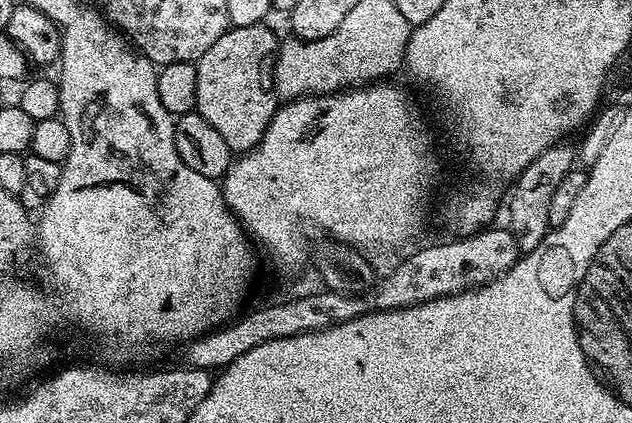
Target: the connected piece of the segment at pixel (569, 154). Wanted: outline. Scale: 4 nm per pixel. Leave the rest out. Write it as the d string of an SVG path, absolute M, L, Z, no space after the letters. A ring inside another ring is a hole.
M562 143L555 147L547 147L543 155L538 155L533 162L527 163L527 167L512 182L513 190L509 193L509 222L507 228L517 240L517 248L522 254L530 253L535 247L541 245L541 241L549 233L549 220L547 214L551 207L551 198L554 191L567 175L575 168L579 153L569 143Z

